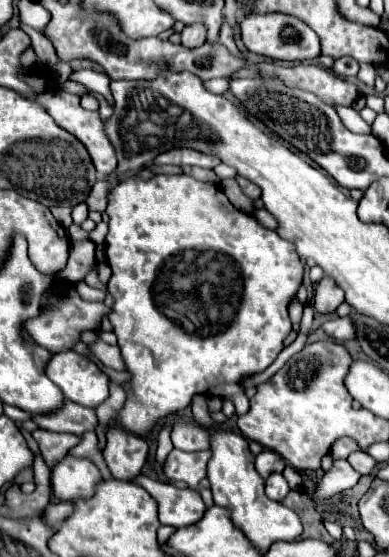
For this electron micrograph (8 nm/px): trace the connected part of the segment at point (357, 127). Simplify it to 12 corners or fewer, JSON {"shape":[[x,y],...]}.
{"shape":[[340,108],[336,112],[344,126],[356,134],[372,134],[354,108]]}

